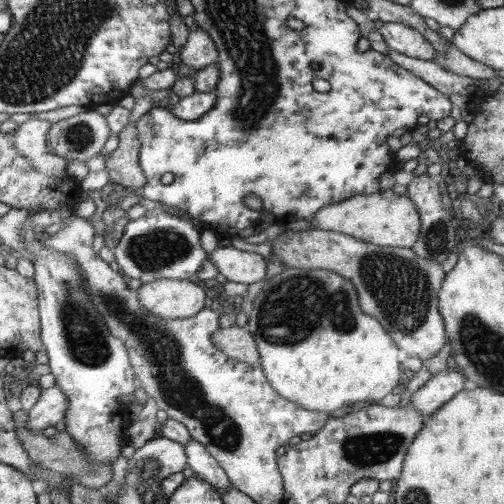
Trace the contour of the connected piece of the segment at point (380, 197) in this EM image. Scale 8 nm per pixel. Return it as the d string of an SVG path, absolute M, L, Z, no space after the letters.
M391 189L374 194L357 194L345 201L325 206L309 220L311 226L328 232L341 232L378 246L411 248L420 236L421 215L407 195L397 195Z

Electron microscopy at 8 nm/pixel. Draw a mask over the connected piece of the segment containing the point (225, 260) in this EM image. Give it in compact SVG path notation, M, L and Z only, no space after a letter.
M216 246L208 257L215 269L230 282L253 285L264 281L268 273L269 260L233 246Z

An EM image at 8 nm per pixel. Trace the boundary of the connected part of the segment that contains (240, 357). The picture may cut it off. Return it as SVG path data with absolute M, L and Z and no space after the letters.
M238 325L222 327L212 334L214 346L230 358L236 358L238 362L248 362L252 366L259 368L260 353L258 352L253 334L245 327Z

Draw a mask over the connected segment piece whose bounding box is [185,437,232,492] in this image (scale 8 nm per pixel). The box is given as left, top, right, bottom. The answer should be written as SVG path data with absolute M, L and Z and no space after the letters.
M190 437L185 444L185 454L188 456L189 466L198 479L208 482L212 487L216 487L217 491L228 491L230 479L226 472L218 465L218 462L212 458L205 450L205 446Z

